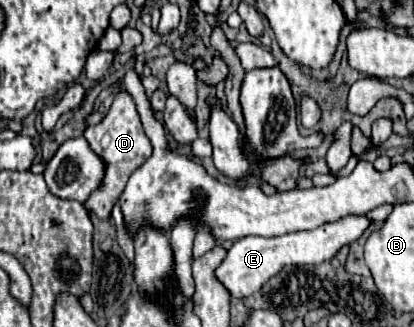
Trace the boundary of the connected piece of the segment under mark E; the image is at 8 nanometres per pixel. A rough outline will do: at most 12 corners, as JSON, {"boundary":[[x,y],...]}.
{"boundary":[[370,219],[238,239],[216,277],[248,297],[286,265],[316,265],[356,241]]}

